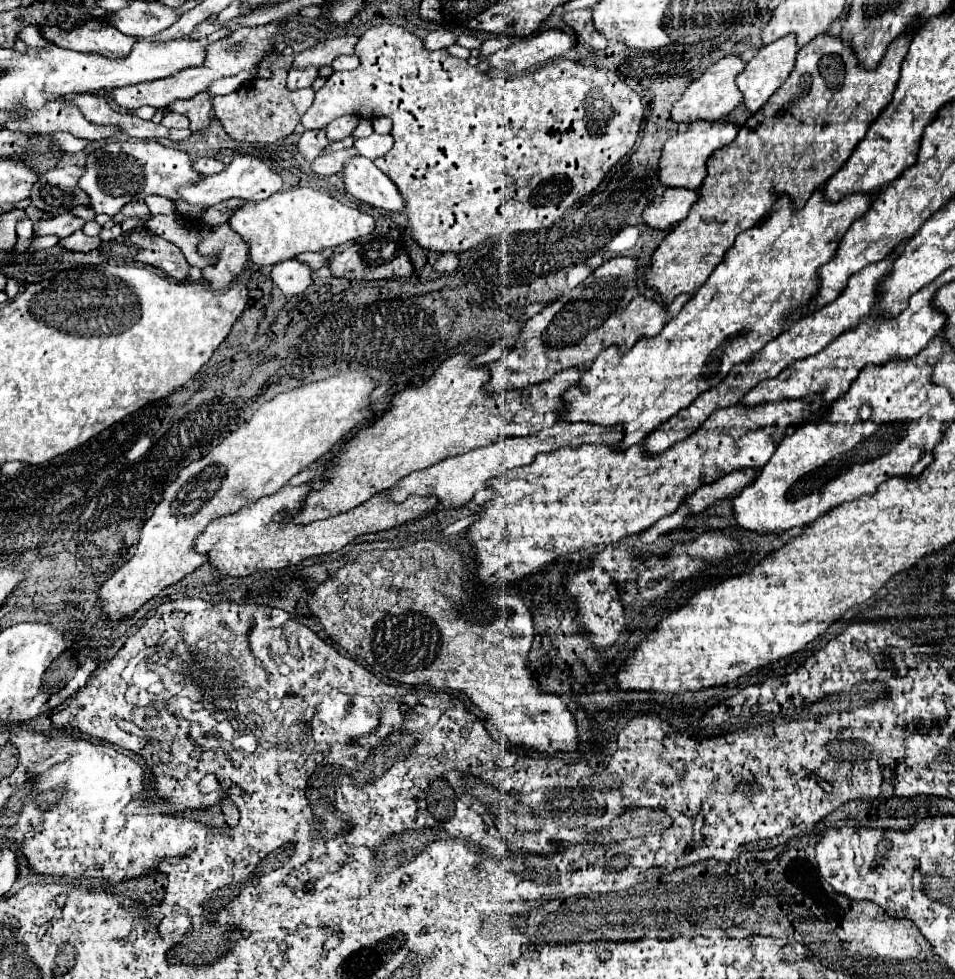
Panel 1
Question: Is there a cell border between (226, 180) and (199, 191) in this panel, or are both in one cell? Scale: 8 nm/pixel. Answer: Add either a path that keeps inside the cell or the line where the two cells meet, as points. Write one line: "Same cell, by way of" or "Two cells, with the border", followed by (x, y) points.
Same cell, by way of (212, 184)

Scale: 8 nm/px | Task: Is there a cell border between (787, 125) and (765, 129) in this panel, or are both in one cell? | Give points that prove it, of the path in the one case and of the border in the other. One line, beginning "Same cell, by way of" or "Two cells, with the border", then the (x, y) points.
Same cell, by way of (766, 134)

